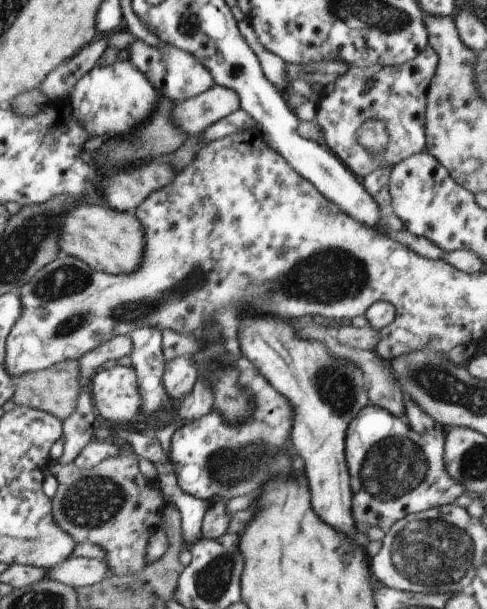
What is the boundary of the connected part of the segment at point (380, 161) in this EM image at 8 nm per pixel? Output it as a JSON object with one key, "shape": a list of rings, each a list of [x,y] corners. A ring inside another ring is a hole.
{"shape":[[[428,45],[425,47],[415,59],[409,61],[408,63],[402,64],[401,66],[373,66],[373,67],[358,67],[358,66],[351,66],[349,67],[347,73],[342,77],[339,77],[336,81],[329,83],[327,86],[322,88],[322,91],[318,95],[317,105],[316,105],[316,113],[317,117],[315,117],[314,122],[320,128],[322,132],[322,141],[323,145],[328,148],[339,160],[342,162],[354,175],[357,179],[363,179],[367,175],[370,175],[373,171],[376,171],[378,168],[387,168],[393,167],[393,165],[397,164],[399,161],[410,157],[411,155],[417,154],[421,152],[426,147],[426,132],[425,132],[425,123],[426,123],[426,108],[427,108],[427,93],[430,84],[432,83],[433,77],[435,76],[437,67],[438,67],[439,57],[437,53]],[[374,78],[376,83],[369,89],[366,89],[366,82],[370,79]],[[370,120],[378,120],[384,124],[385,132],[388,136],[388,143],[386,147],[380,151],[380,153],[369,152],[363,145],[359,144],[356,132],[359,130],[359,127]]]}

